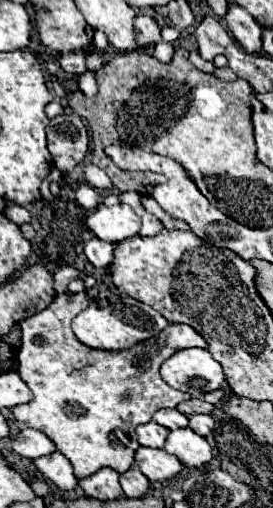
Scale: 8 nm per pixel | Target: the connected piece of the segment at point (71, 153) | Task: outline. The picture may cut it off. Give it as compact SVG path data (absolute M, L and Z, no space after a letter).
M74 113L54 117L46 127L46 141L54 167L62 173L68 173L82 163L88 153L88 131Z

